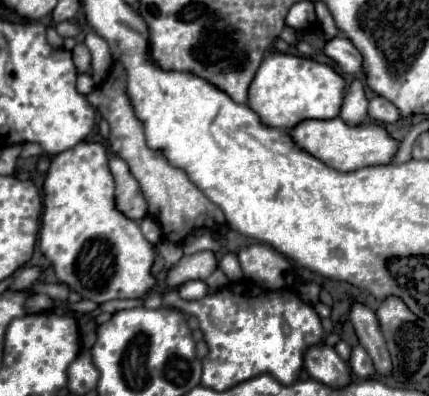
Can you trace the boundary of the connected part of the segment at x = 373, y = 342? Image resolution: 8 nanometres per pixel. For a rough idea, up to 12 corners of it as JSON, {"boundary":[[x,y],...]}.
{"boundary":[[354,303],[350,321],[380,375],[392,375],[374,311]]}

